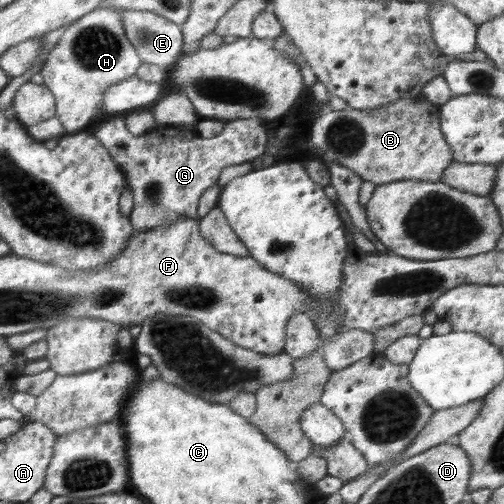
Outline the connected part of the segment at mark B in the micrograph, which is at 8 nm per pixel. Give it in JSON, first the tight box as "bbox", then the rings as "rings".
{"bbox":[308,96,455,185],"rings":[[[418,96],[401,98],[377,109],[326,109],[310,124],[308,141],[316,145],[317,158],[326,163],[336,161],[375,185],[410,179],[440,181],[455,161],[440,131],[440,107]]]}

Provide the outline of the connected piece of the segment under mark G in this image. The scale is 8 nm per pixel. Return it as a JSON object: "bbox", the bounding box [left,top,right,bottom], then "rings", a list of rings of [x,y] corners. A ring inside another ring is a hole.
{"bbox":[90,114,269,231],"rings":[[[122,114],[101,117],[91,124],[90,130],[101,141],[102,146],[106,146],[106,150],[110,151],[118,164],[123,166],[122,170],[128,175],[129,189],[133,191],[134,202],[129,219],[137,231],[146,231],[146,229],[164,227],[181,216],[198,219],[197,208],[202,193],[210,186],[217,184],[222,170],[232,164],[253,161],[264,153],[269,138],[268,131],[262,123],[263,121],[259,118],[231,120],[225,123],[220,134],[209,139],[198,134],[196,129],[170,125],[157,126],[150,132],[134,137],[128,131],[125,115]]]}

